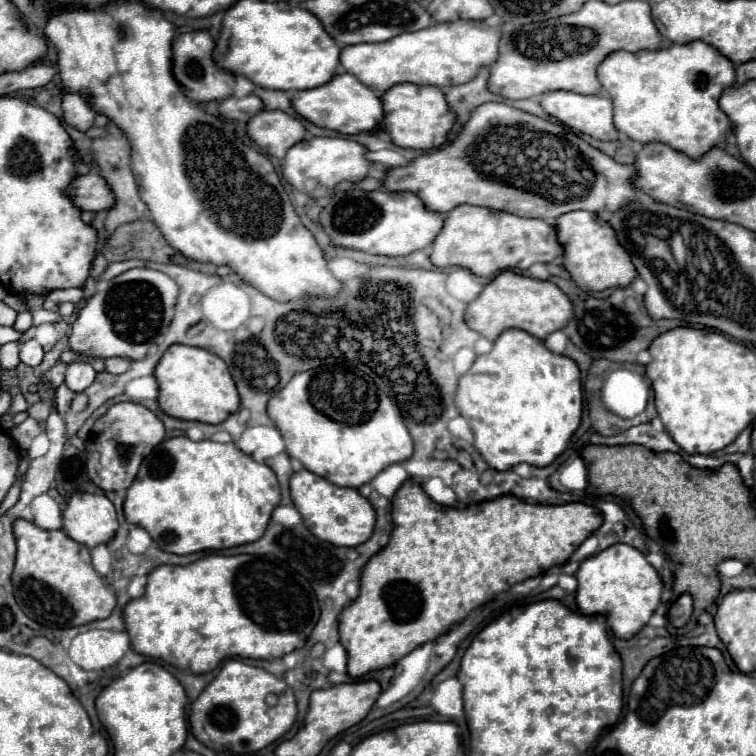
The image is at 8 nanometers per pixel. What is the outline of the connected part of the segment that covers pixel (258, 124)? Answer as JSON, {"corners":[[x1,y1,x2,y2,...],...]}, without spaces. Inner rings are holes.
{"corners":[[267,109,247,123,247,133,267,155,277,159,283,159,283,155,307,135,301,119,291,117,285,111]]}

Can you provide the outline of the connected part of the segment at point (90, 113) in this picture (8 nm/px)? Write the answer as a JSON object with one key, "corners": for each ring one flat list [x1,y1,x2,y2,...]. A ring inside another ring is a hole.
{"corners":[[75,93,63,95,63,115,65,115,65,123,77,127,79,131,87,131,95,119,95,111,89,107,87,99]]}

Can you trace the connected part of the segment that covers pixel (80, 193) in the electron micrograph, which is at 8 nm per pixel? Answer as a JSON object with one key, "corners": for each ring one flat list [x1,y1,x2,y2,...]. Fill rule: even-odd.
{"corners":[[99,173,79,175,77,181,71,185,69,195,73,203,83,211,103,211,115,205,115,193,109,183]]}

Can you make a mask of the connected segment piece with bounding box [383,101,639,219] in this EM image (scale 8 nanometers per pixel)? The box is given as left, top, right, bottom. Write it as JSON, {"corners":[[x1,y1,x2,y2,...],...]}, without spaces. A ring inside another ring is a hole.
{"corners":[[499,101,483,103,465,123,463,131,449,145,425,153,411,161,407,167,397,167,387,171,385,189,387,191,411,191,429,205,429,209,439,213,449,213,457,205,481,205,497,211,507,211,519,217,537,217,537,219,557,219,569,211,609,211,615,213,623,205,635,199,637,187,637,169,633,165,621,165,603,151,585,143,579,135,565,131,563,125,551,123,537,115,519,111]]}

